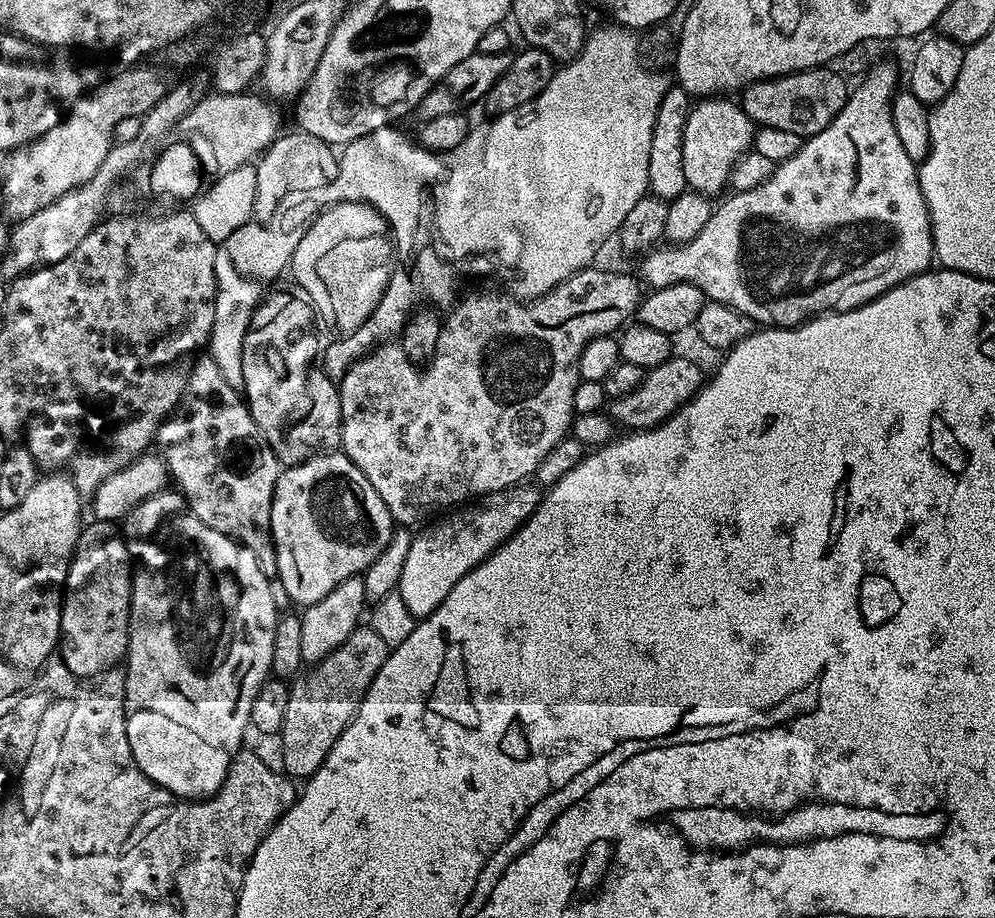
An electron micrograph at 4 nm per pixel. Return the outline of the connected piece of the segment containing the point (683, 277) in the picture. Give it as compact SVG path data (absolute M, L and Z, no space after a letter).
M873 63L863 79L857 83L861 84L857 88L855 85L849 91L848 101L830 122L830 126L826 126L826 130L807 137L804 145L798 150L798 154L794 154L794 158L786 158L786 162L777 164L772 177L766 182L762 182L762 186L754 186L754 190L729 195L729 200L721 208L719 205L713 211L710 222L706 222L706 227L703 228L702 234L698 234L698 238L694 238L688 244L660 246L649 251L641 259L645 260L640 264L639 279L652 290L665 288L671 284L693 284L698 286L698 290L702 290L702 294L709 301L725 304L736 312L743 312L757 325L795 328L796 325L803 324L817 316L834 312L849 312L855 308L861 308L863 304L869 304L872 300L878 299L881 294L888 292L894 286L929 271L934 264L932 223L926 200L920 189L918 164L910 160L894 128L892 100L898 92L898 86L896 86L897 65L892 64Z

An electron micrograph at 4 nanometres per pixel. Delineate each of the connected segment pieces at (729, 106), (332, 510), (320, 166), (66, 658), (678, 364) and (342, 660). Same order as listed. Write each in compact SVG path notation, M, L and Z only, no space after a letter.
M697 99L686 118L686 134L682 134L682 174L686 174L688 188L709 198L716 198L723 188L727 189L729 187L728 175L732 173L732 167L744 157L745 152L753 147L757 129L757 125L744 113L735 99Z
M333 450L319 456L311 456L301 464L285 467L281 471L270 510L272 541L276 547L276 576L286 585L293 605L307 606L326 598L334 586L346 582L346 578L360 576L390 542L394 521L386 502L378 498L378 490L370 486L366 474L354 466L343 451Z
M293 130L292 133L283 133L279 135L273 144L261 155L256 164L256 173L258 174L257 193L254 200L254 210L252 211L253 221L255 223L268 223L272 220L274 210L277 204L286 196L286 194L301 193L302 190L314 190L321 186L328 185L337 176L337 166L339 157L335 149L320 138L314 137L309 132Z
M92 522L81 531L62 589L58 656L78 678L103 677L128 654L134 564L128 561L129 545L112 528L108 522Z
M673 356L658 367L649 369L636 388L625 396L613 399L606 408L610 420L624 425L628 430L647 430L664 423L681 407L689 402L703 387L704 371L695 364Z
M361 626L322 661L313 663L303 674L291 681L286 702L286 718L278 733L280 760L289 777L313 776L326 762L330 750L356 716L368 687L386 662L390 645L382 642L370 626Z

